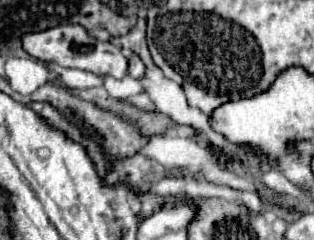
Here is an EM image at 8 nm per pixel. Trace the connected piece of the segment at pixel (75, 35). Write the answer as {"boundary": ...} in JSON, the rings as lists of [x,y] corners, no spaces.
{"boundary":[[[63,25],[63,27],[55,27],[51,31],[43,31],[43,33],[29,33],[23,35],[23,49],[39,59],[39,61],[47,61],[47,63],[57,63],[61,67],[73,67],[73,69],[83,69],[89,71],[97,77],[113,77],[113,79],[123,79],[129,73],[129,61],[127,57],[121,53],[121,47],[115,47],[111,43],[103,43],[95,37],[91,37],[83,27],[79,25]]]}

